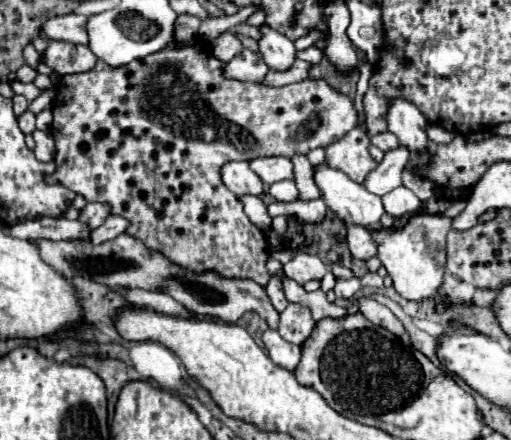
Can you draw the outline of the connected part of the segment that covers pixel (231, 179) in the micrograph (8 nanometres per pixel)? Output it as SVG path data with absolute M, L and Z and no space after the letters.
M230 161L220 169L224 185L236 195L260 195L262 181L244 161Z

